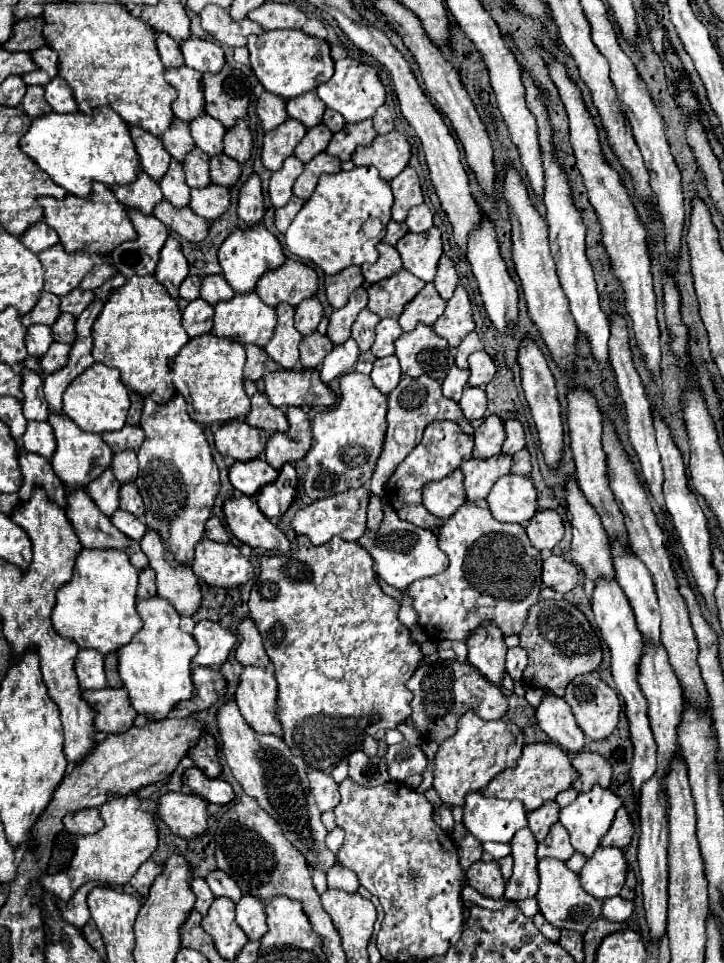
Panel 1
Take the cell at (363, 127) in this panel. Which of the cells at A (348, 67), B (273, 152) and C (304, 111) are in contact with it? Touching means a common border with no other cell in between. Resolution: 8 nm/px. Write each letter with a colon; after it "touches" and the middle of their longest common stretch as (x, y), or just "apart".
A: touches (359, 121)
B: apart
C: apart

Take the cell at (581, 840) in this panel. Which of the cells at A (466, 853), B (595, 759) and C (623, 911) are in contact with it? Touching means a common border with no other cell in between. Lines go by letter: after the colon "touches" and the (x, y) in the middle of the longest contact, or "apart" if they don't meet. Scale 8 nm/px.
A: apart
B: touches (592, 785)
C: apart

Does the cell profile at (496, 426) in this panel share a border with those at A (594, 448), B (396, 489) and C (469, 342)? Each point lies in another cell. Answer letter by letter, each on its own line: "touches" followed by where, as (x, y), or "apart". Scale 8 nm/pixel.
A: apart
B: touches (473, 445)
C: apart

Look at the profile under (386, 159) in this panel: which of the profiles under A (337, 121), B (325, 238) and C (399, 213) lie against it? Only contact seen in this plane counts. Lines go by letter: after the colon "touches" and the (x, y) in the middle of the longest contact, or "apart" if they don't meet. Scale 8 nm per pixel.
A: apart
B: touches (375, 169)
C: touches (400, 173)

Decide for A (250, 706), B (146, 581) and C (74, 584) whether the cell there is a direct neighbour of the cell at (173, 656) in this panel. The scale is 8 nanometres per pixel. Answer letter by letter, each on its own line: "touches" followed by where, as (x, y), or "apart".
A: apart
B: touches (146, 597)
C: touches (137, 632)

